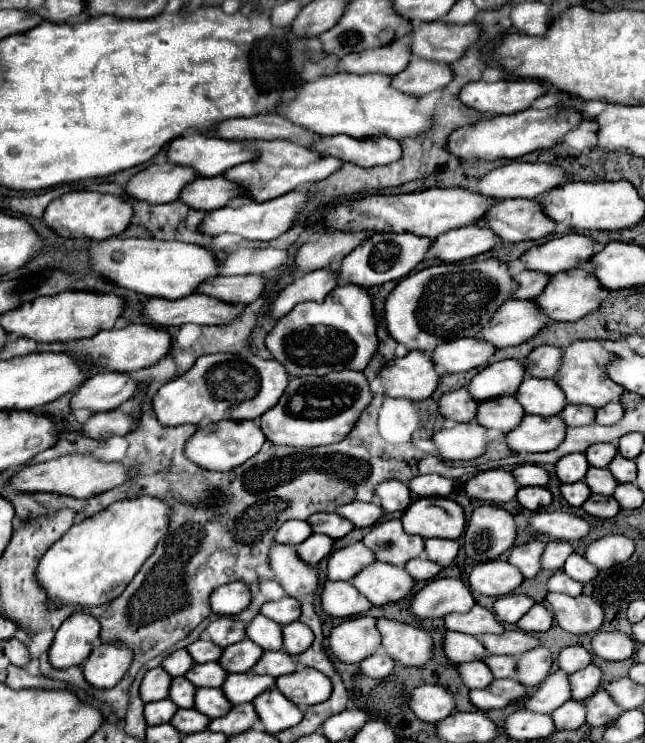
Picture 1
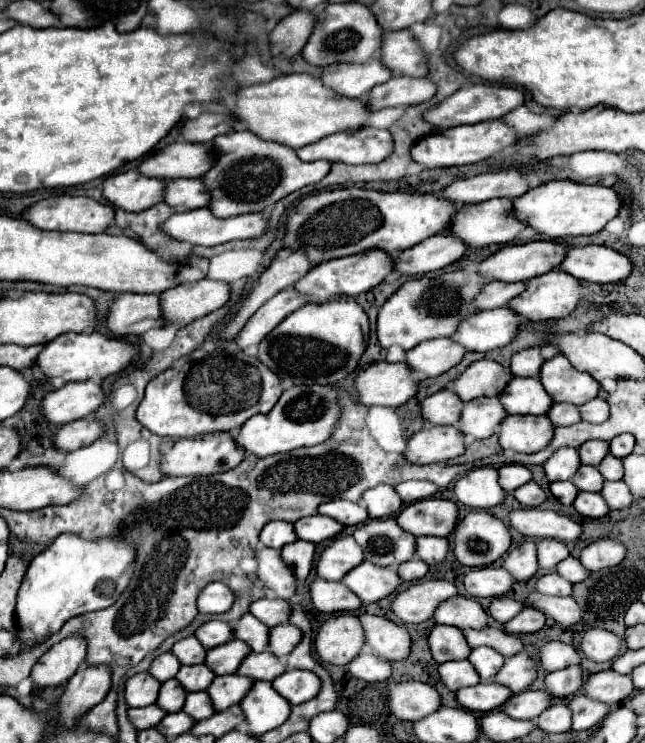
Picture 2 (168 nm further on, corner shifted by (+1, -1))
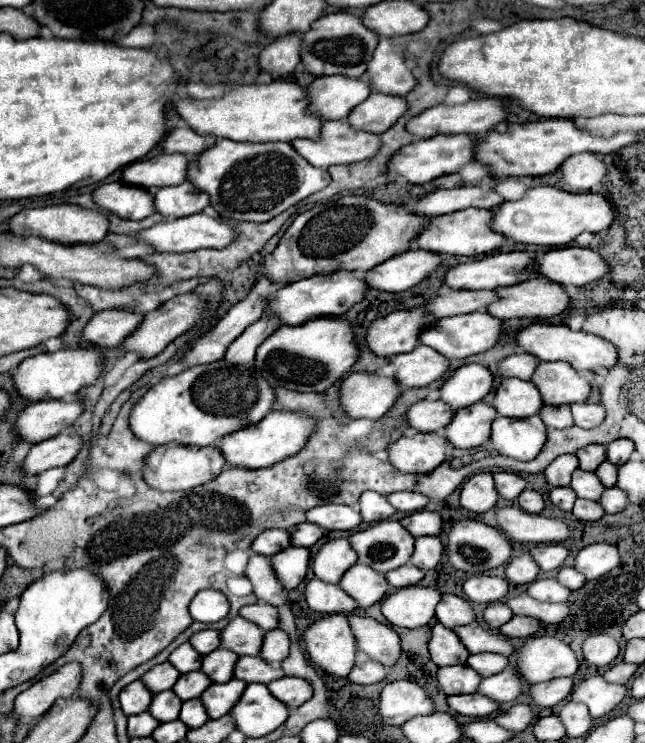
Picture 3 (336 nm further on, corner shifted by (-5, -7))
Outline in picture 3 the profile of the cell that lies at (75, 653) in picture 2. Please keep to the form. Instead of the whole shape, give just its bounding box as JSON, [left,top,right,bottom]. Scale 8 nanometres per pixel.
[14,662,82,718]

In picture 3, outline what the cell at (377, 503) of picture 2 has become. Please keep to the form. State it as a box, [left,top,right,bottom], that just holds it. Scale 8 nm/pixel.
[360,492,396,524]

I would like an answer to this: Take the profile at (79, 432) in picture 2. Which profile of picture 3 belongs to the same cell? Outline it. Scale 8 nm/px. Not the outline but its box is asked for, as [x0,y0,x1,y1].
[22,432,82,474]

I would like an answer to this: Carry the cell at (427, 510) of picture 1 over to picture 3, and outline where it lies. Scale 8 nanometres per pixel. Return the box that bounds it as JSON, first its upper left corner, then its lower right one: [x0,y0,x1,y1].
[400,510,442,536]

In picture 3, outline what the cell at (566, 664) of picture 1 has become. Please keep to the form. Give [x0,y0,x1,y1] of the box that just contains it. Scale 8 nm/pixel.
[518,636,578,684]

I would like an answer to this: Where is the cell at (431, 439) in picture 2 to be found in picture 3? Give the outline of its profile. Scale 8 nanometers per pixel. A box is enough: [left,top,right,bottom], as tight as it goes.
[388,434,448,474]

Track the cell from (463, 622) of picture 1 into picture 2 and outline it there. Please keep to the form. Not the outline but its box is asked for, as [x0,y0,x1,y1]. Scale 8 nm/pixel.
[434,596,488,630]

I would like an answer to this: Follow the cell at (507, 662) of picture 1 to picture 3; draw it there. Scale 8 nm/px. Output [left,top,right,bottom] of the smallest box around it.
[466,654,508,678]

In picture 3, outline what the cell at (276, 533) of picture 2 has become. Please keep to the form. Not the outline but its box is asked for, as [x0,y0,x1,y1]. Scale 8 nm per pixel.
[252,530,290,556]

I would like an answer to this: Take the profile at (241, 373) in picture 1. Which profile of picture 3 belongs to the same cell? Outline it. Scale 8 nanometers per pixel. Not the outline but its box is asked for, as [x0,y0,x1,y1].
[130,366,276,446]

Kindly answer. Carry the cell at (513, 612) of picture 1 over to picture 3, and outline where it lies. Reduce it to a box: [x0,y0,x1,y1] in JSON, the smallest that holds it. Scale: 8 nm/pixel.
[484,602,514,628]

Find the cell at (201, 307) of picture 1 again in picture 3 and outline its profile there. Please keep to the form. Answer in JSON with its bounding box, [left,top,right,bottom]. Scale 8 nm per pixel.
[84,308,144,348]

